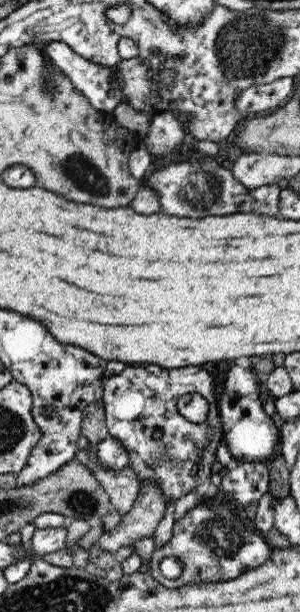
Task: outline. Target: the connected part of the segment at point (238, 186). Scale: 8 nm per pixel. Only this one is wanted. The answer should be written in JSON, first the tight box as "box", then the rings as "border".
{"box":[145,161,283,218],"border":[[[183,161],[172,162],[150,174],[145,186],[155,189],[161,196],[161,208],[165,214],[171,216],[187,216],[187,218],[205,218],[205,216],[225,216],[225,214],[256,213],[269,214],[276,218],[283,218],[280,212],[279,194],[282,190],[278,185],[259,186],[250,189],[243,186],[234,176],[231,170],[222,167],[217,161]]]}

